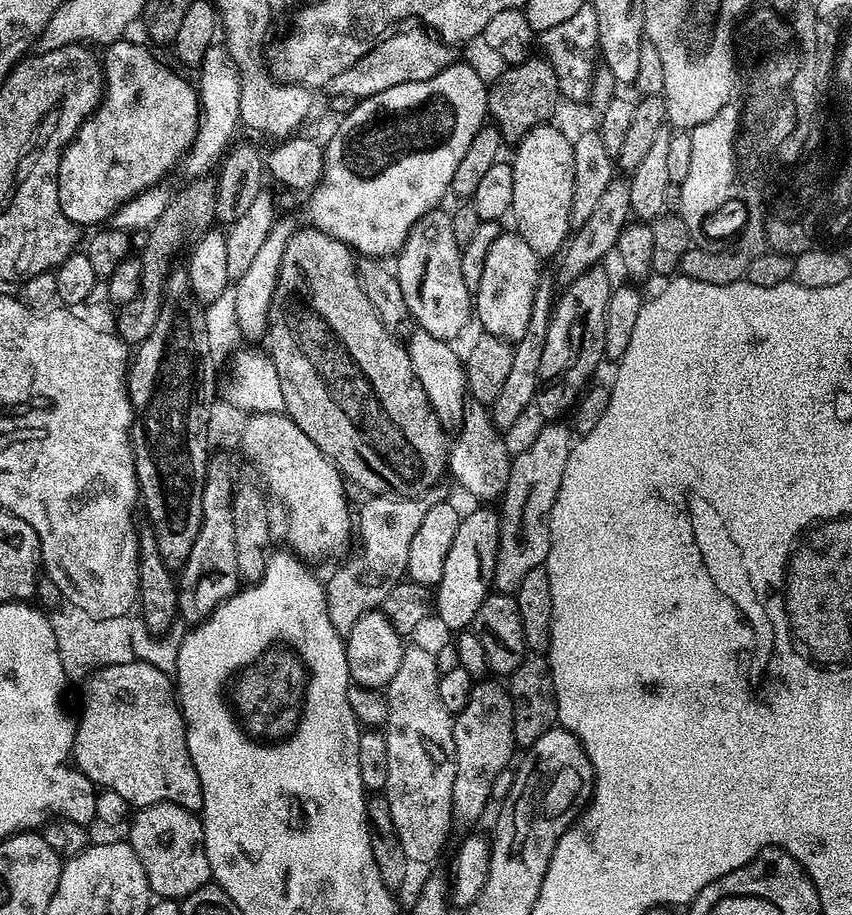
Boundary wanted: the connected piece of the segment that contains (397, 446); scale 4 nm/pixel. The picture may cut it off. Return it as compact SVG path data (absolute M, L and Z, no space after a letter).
M311 226L305 227L305 232L293 231L291 238L286 242L280 273L276 276L276 289L272 295L272 305L268 311L268 330L266 333L266 351L274 362L274 370L278 370L278 382L282 382L283 411L322 450L341 473L352 483L356 482L368 494L384 494L392 491L396 494L420 494L435 487L440 478L445 475L448 466L448 450L450 447L446 429L436 416L436 411L430 406L430 398L426 398L426 390L422 390L422 382L418 382L418 374L414 374L414 366L410 366L410 354L403 343L395 340L393 329L387 328L374 314L374 306L370 306L370 298L362 294L362 286L358 282L356 260L353 249L343 244L338 238L326 234L322 230Z

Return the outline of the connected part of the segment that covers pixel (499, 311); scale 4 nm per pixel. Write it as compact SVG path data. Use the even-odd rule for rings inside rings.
M501 231L498 238L494 238L494 246L490 246L490 250L486 253L486 263L482 266L482 282L478 282L478 290L474 294L474 316L485 333L490 336L497 336L509 342L515 342L522 338L522 334L526 334L526 326L530 326L530 314L534 306L534 290L536 284L542 279L540 272L541 257L534 254L534 250L530 250L530 246L526 246L526 242L515 231Z

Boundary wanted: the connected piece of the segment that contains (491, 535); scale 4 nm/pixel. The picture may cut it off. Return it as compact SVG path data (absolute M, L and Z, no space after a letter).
M476 506L473 512L465 511L460 517L460 525L458 526L458 534L454 534L454 542L450 546L450 554L446 554L446 567L442 569L442 578L434 585L434 616L437 616L442 623L448 628L456 628L455 630L464 630L473 623L476 618L476 612L482 606L482 602L490 593L496 578L496 559L498 558L498 550L500 549L500 513L492 506Z

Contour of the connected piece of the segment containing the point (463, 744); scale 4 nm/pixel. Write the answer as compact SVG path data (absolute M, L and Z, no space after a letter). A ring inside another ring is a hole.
M480 678L473 683L470 702L466 702L461 712L455 713L452 721L456 755L452 815L457 821L476 820L483 814L484 807L492 800L494 778L513 763L512 751L518 748L514 738L512 695L499 679L488 679Z

